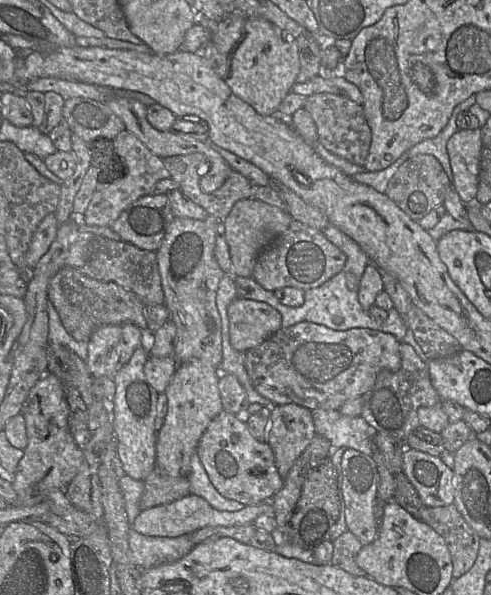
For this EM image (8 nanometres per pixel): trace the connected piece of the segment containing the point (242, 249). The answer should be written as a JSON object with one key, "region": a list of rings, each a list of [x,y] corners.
{"region":[[[254,197],[237,201],[222,222],[225,226],[225,239],[229,247],[233,275],[252,277],[258,254],[285,232],[292,220],[287,210],[281,210]]]}

